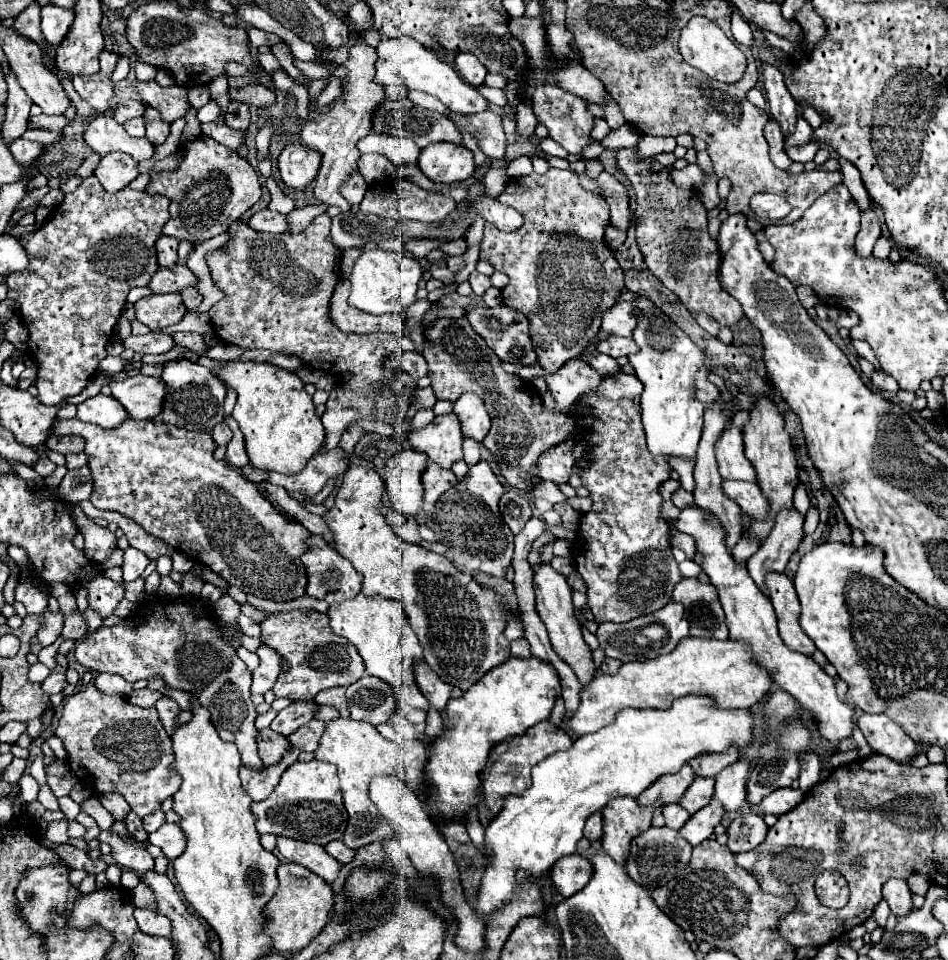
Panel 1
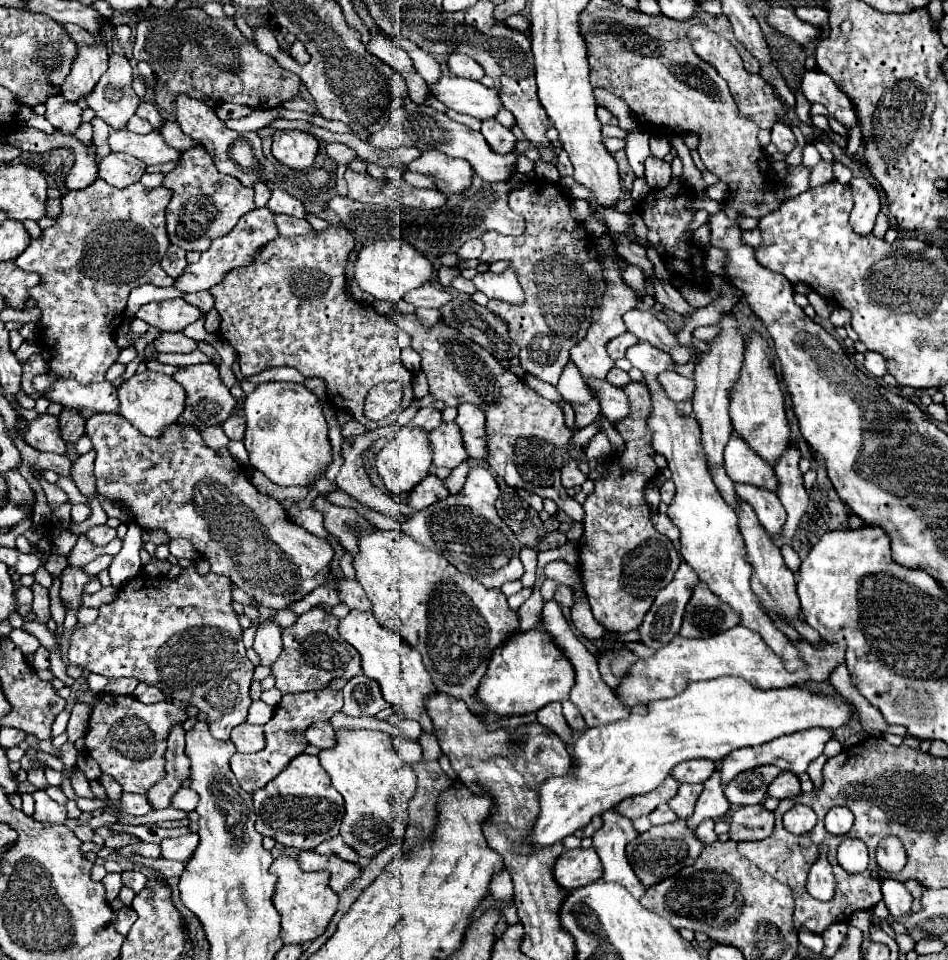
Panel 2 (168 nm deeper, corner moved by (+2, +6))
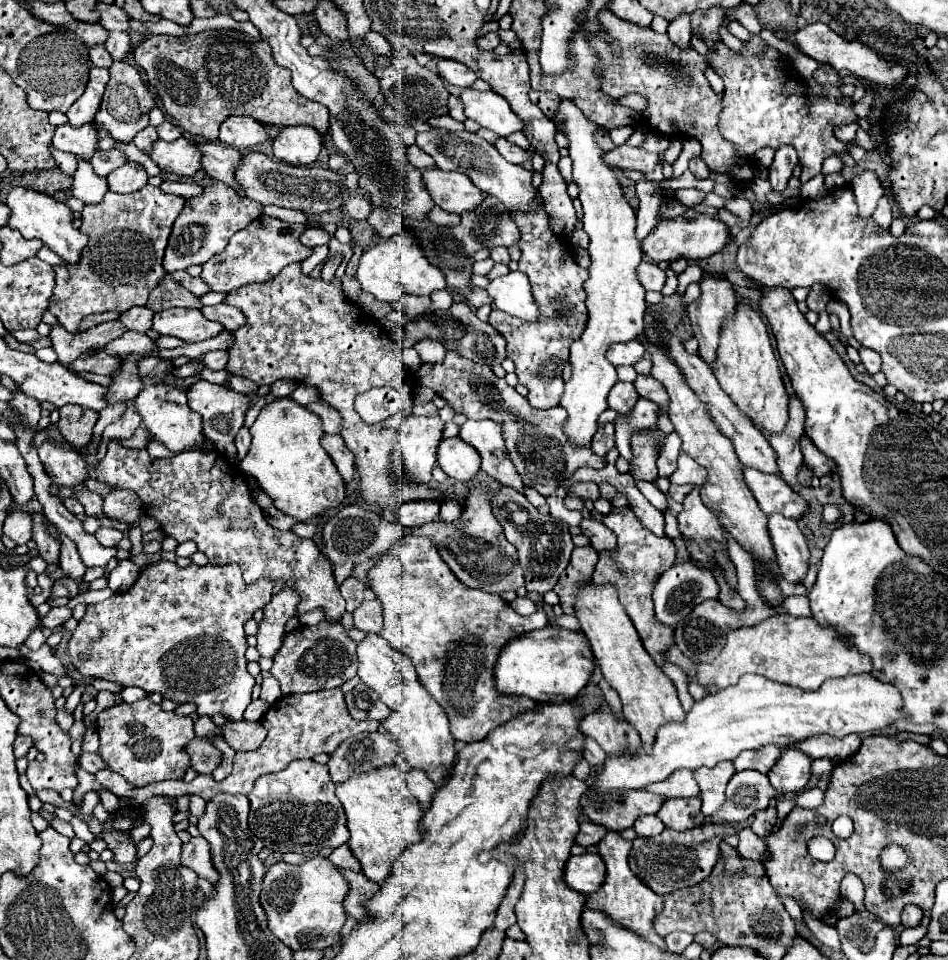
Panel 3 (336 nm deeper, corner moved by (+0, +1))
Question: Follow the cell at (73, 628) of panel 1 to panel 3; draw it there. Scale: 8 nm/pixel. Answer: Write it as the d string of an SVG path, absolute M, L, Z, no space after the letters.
M51 522L47 524L47 532L49 532L55 540L59 540L59 544L61 544L61 562L59 562L61 570L63 570L67 576L71 576L73 580L81 582L81 578L83 578L83 574L85 574L85 568L83 568L83 562L79 560L79 552L77 552L77 548L75 548L75 542L69 540L67 536L63 536L63 534L55 528L55 524L51 524Z

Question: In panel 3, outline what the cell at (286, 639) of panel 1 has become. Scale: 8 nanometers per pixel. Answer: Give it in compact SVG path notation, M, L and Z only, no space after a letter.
M321 622L317 626L299 626L285 634L283 646L273 656L271 676L279 680L283 694L297 692L319 692L325 688L343 686L357 674L357 654L355 640L347 636L341 624Z

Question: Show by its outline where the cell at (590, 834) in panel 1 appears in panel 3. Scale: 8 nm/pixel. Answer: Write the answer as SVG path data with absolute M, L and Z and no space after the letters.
M583 820L575 842L587 848L587 846L591 846L591 844L599 844L605 834L607 834L607 828L599 826L599 824L593 824L593 822L589 822L589 820Z

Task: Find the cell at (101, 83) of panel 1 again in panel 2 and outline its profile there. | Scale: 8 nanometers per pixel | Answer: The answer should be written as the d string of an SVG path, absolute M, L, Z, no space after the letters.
M111 53L107 73L99 79L93 91L85 95L85 101L95 111L95 115L113 129L125 129L139 103L131 83L133 71L127 57Z

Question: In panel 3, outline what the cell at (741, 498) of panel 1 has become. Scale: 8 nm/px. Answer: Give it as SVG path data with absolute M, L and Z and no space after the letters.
M771 514L769 534L773 540L781 576L791 584L803 582L809 568L809 548L797 522L779 514Z

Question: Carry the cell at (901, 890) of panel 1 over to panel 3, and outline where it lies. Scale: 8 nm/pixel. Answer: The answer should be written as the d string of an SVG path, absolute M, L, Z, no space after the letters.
M907 904L901 914L901 924L903 928L915 928L921 924L921 918L923 918L923 910L915 904Z

